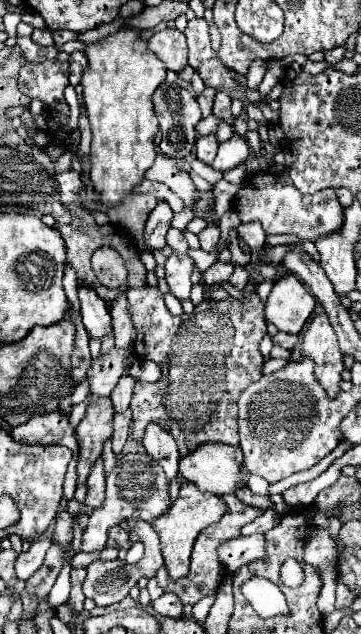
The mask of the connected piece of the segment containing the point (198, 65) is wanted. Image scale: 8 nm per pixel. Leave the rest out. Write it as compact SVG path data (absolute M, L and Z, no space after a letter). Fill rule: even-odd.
M205 18L189 20L185 28L187 46L189 46L189 66L197 70L205 86L215 90L235 90L239 88L237 72L219 62L217 52L211 48L209 22Z

